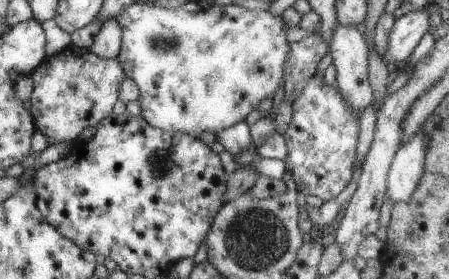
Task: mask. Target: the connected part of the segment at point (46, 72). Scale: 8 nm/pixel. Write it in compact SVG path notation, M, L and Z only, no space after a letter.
M73 46L64 48L48 56L41 64L38 64L29 74L33 89L30 93L29 102L35 129L42 132L47 138L56 140L57 143L77 140L77 136L86 126L96 126L102 118L111 113L111 108L117 102L119 84L125 78L123 69L117 59L102 59L95 56L91 51Z

